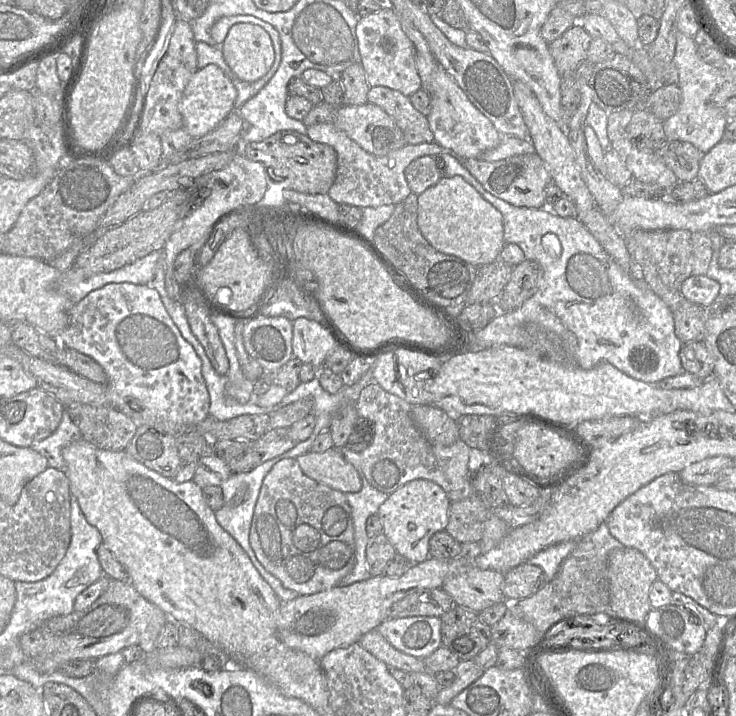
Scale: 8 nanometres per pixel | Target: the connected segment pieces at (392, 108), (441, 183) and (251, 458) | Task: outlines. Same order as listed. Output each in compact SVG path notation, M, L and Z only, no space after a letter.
M384 86L371 87L367 101L383 109L401 130L405 143L417 145L434 142L428 119L417 111L409 97Z
M461 176L441 177L435 185L418 195L417 224L423 237L434 249L444 254L457 256L478 267L497 260L506 244L501 212Z
M219 439L212 446L232 474L250 472L261 463L254 442Z

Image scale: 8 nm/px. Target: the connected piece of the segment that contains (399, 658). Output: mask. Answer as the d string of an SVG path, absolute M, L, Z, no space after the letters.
M377 629L363 635L358 643L388 667L394 667L411 674L427 670L423 659L397 650Z

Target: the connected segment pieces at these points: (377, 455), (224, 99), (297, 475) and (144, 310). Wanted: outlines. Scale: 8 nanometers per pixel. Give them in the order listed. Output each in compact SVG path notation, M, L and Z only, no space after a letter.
M369 384L361 391L357 400L358 418L366 418L374 424L373 441L365 450L360 452L363 461L360 469L361 478L365 478L376 490L388 495L412 480L427 479L439 485L450 502L468 498L474 493L469 480L468 469L470 447L460 439L450 446L431 444L414 424L411 417L411 409L412 405L400 397L385 391L378 384Z
M215 64L198 69L186 85L180 98L179 109L183 128L193 138L200 138L219 126L234 110L237 89L226 74Z
M294 458L279 460L265 476L249 542L263 568L299 595L337 587L356 563L352 510L345 493L309 478Z
M112 283L90 292L83 299L73 305L70 310L69 322L66 328L56 338L59 343L68 349L74 349L95 360L105 371L108 381L110 407L114 407L129 417L138 427L149 426L160 432L177 436L185 431L195 431L192 428L209 416L210 397L202 376L202 362L192 345L187 342L179 329L167 313L158 292L150 285L133 283Z

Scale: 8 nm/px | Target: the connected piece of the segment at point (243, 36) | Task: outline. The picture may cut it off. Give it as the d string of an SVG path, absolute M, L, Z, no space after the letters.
M250 23L232 26L221 50L233 72L246 82L255 82L266 75L275 58L269 34Z

